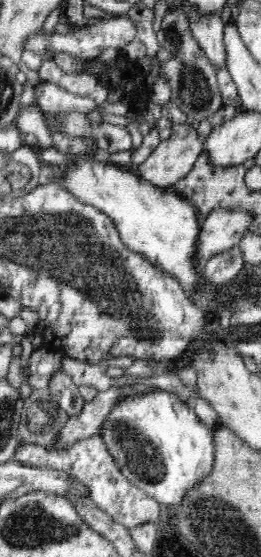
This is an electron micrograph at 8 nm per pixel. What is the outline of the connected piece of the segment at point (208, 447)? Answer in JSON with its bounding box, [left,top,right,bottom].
[98,390,215,505]

